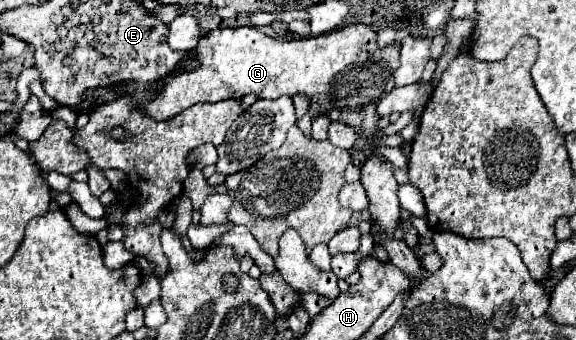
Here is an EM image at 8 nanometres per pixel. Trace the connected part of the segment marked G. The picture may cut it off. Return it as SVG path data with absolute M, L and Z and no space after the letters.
M350 24L340 30L332 30L320 36L298 38L298 40L276 40L266 34L262 34L258 28L244 26L244 28L222 28L212 30L206 36L202 36L198 48L194 50L200 58L200 66L192 72L182 74L170 74L156 82L152 88L156 90L162 86L162 94L144 104L142 110L148 112L152 118L168 118L174 116L196 102L220 102L228 98L242 98L246 94L254 94L258 98L280 98L280 96L294 96L298 92L304 92L312 98L310 114L328 114L328 118L340 118L342 122L348 122L356 132L366 134L368 138L374 136L374 126L378 122L376 114L376 100L382 100L392 88L394 88L394 70L400 66L400 48L402 44L392 42L384 48L376 44L376 30L372 30L366 24Z

